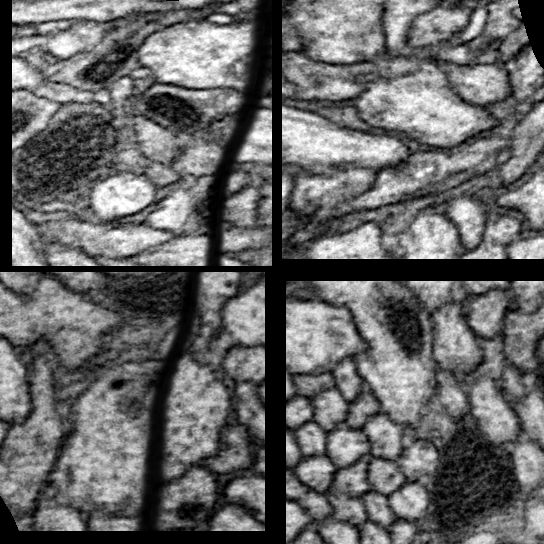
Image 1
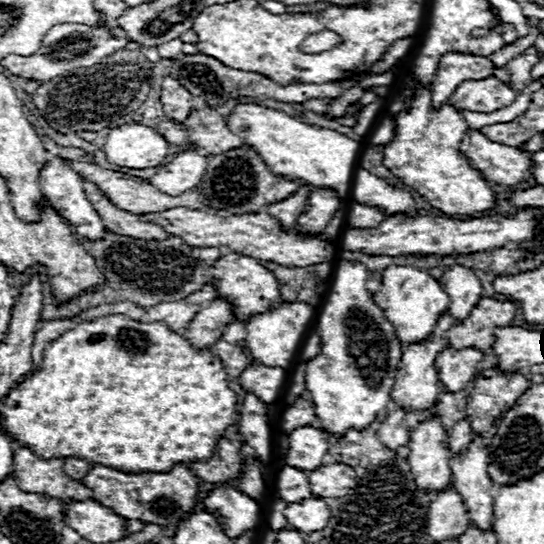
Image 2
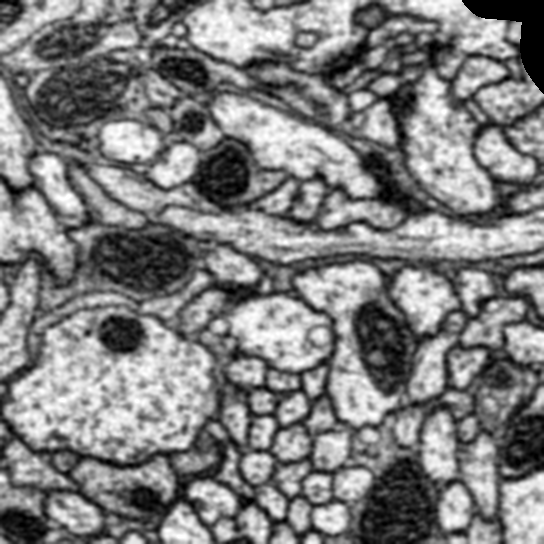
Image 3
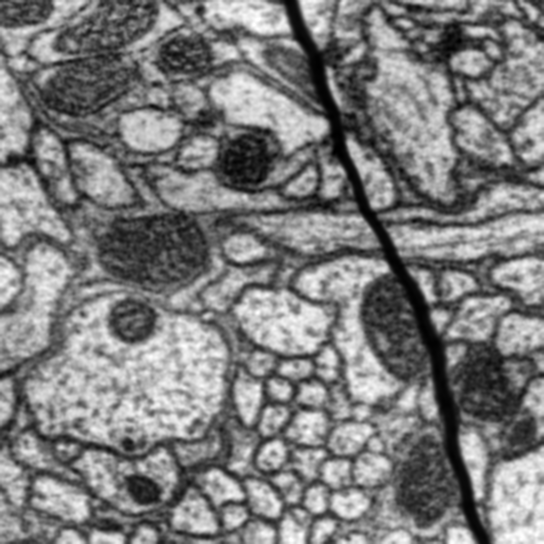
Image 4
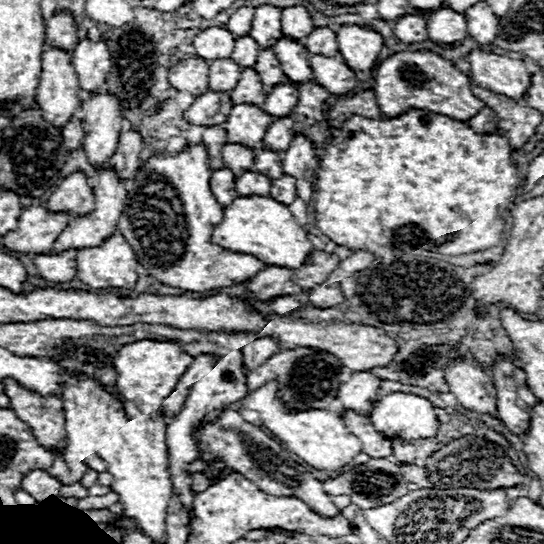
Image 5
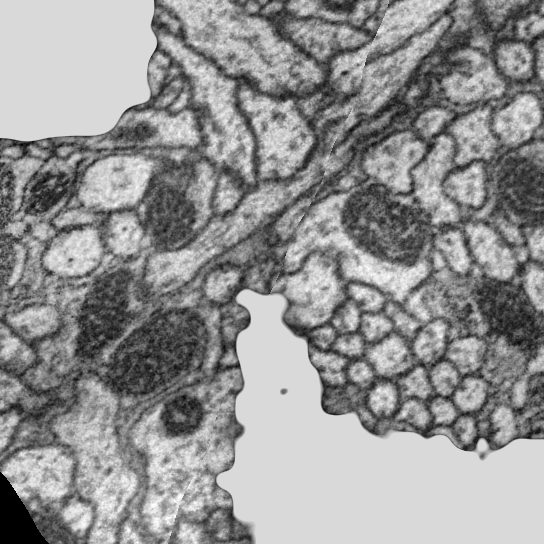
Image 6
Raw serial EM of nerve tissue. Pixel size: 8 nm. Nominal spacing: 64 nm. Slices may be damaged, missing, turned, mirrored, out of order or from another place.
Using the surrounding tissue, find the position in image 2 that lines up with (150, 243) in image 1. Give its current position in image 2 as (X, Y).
(146, 203)

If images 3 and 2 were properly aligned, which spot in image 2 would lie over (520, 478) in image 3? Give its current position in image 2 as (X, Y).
(516, 477)

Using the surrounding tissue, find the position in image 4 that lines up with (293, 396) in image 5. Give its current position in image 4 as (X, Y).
(270, 135)

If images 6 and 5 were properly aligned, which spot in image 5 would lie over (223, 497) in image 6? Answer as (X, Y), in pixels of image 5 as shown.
(464, 143)

